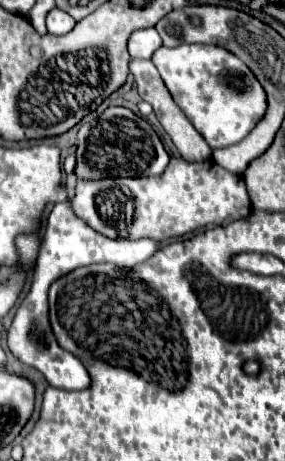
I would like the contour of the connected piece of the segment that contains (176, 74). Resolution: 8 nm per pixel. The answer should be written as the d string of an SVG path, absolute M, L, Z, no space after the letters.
M180 44L176 48L162 46L152 56L152 62L158 68L176 106L186 114L186 118L192 122L198 134L208 142L210 148L224 148L236 144L260 122L260 118L266 112L266 94L260 82L254 78L254 74L248 70L248 66L242 60L238 60L234 54L230 54L220 46L208 46L208 44Z

